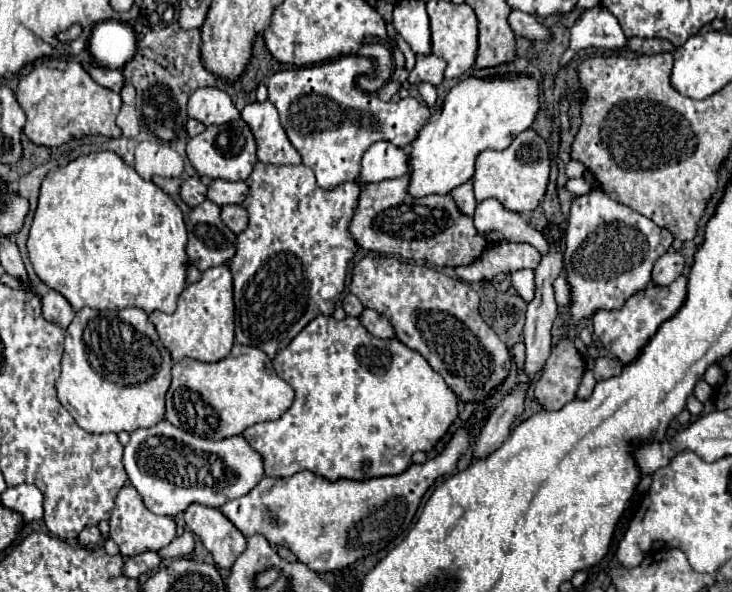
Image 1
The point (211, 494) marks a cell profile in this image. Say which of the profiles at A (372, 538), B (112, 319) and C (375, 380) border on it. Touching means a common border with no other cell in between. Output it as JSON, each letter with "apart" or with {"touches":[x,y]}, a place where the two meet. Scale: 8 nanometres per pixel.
{"A":{"touches":[243,495]},"B":{"touches":[147,427]},"C":{"touches":[256,452]}}

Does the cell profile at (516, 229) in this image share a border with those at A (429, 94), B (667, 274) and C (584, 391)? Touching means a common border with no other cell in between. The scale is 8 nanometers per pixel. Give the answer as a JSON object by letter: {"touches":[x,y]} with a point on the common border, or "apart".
{"A":"apart","B":"apart","C":"apart"}

